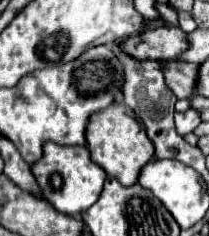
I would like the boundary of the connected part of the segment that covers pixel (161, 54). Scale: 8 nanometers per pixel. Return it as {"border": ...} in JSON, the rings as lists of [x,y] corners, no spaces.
{"border":[[[164,25],[150,29],[146,33],[130,37],[122,49],[136,59],[152,61],[172,61],[178,59],[190,47],[188,35],[180,27]]]}

